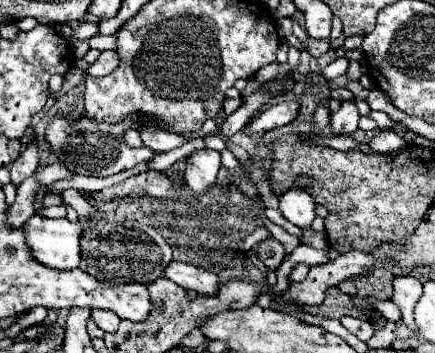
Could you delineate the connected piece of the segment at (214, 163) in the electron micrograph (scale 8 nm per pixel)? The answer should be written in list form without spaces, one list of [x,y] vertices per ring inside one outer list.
[[[200,149],[188,155],[184,179],[194,193],[204,195],[214,187],[218,169],[220,169],[220,153],[212,149]]]

